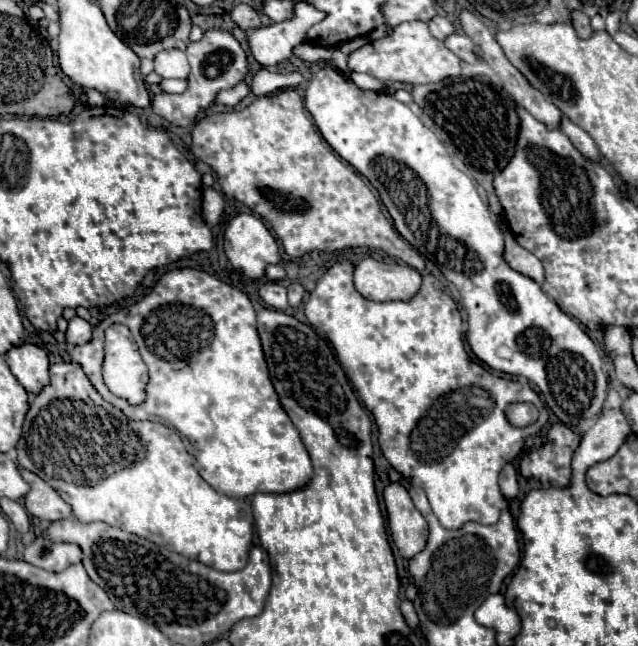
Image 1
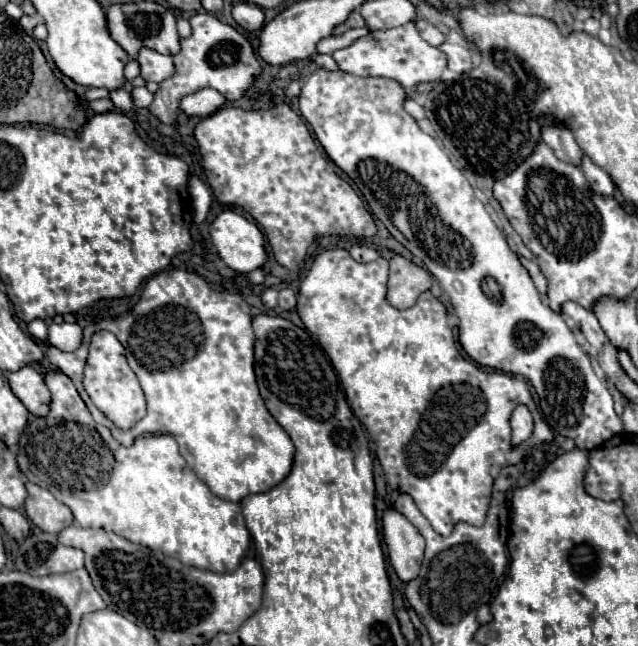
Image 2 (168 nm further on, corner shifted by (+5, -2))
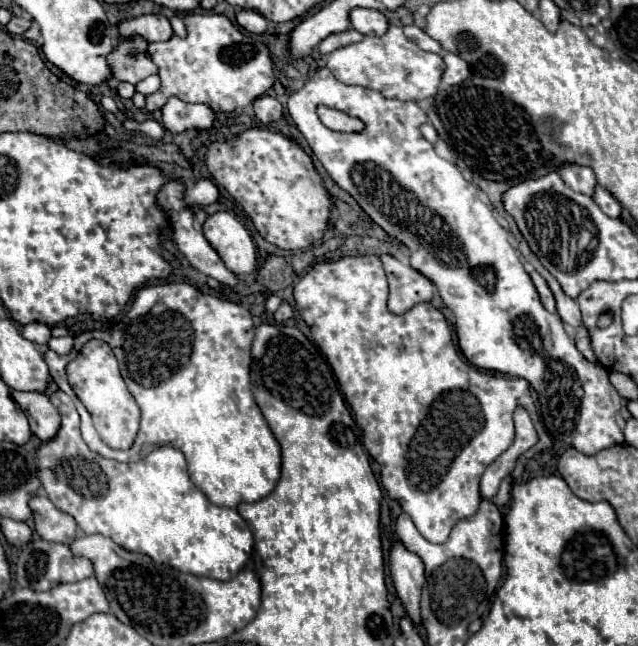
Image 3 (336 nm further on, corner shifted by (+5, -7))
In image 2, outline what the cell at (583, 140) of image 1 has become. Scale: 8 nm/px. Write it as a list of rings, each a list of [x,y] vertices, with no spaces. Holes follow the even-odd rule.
[[[587,155],[581,161],[581,169],[583,169],[585,177],[589,177],[589,185],[593,185],[593,189],[597,189],[597,193],[607,195],[607,197],[613,195],[615,185],[611,181],[611,177],[599,165],[595,165]]]

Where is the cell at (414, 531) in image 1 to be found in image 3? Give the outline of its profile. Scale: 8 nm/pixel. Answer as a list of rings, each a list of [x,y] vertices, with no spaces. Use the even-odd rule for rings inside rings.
[[[395,544],[391,548],[391,578],[397,590],[397,596],[401,598],[405,612],[413,620],[415,626],[421,626],[421,616],[419,616],[419,598],[421,598],[421,588],[425,584],[425,574],[423,574],[423,562],[417,558],[417,554],[405,550],[405,546]]]

